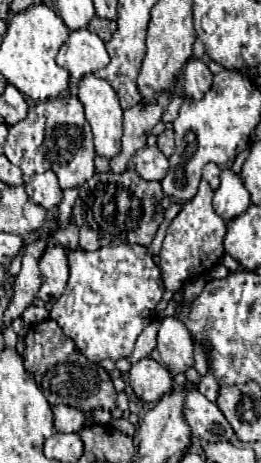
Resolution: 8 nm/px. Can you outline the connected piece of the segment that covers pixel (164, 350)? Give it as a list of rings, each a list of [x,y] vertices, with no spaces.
[[[176,315],[164,317],[160,321],[158,351],[164,365],[168,365],[172,373],[184,373],[188,367],[192,367],[194,341],[186,325]]]

